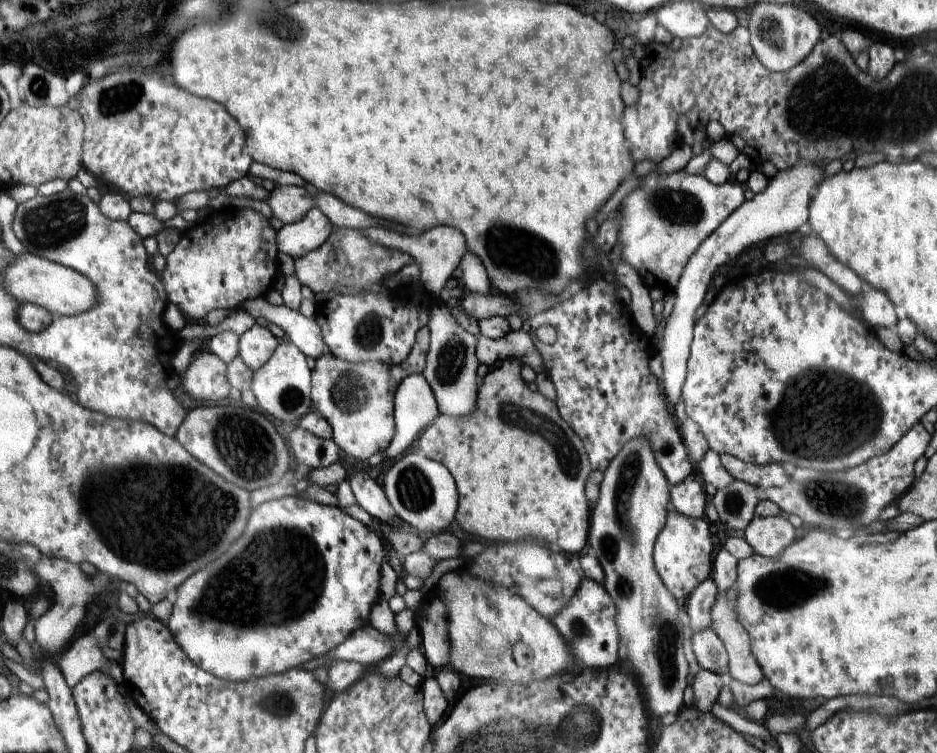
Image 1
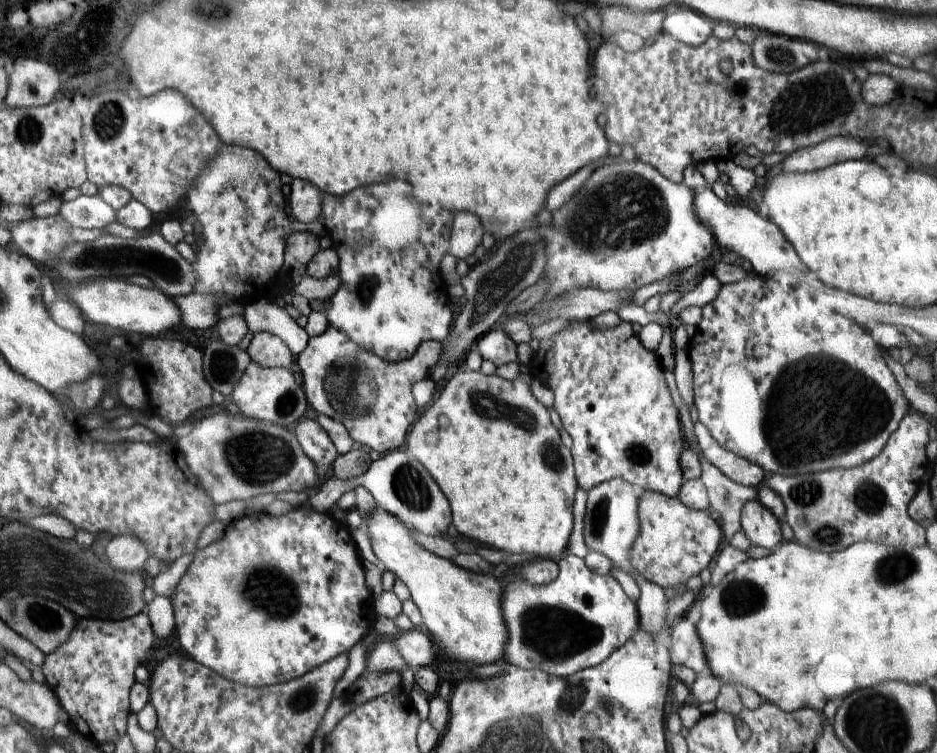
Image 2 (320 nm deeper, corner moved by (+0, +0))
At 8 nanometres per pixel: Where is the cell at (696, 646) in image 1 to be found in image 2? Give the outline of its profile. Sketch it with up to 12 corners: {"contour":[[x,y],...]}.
{"contour":[[681,617],[669,637],[672,664],[709,669],[695,622]]}

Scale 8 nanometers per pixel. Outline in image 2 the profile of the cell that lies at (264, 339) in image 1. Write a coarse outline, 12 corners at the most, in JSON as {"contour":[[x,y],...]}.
{"contour":[[266,331],[244,348],[261,367],[290,369],[289,345]]}

